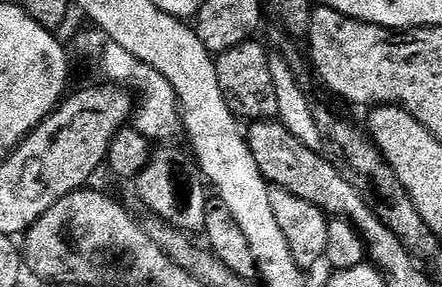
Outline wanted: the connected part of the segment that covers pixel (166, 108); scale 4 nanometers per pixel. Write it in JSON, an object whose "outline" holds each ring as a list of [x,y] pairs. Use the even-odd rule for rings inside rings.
{"outline":[[[87,27],[76,39],[75,45],[85,60],[91,60],[99,68],[99,73],[103,76],[100,78],[104,82],[130,87],[137,94],[137,104],[133,109],[133,127],[142,137],[146,137],[152,143],[167,143],[183,133],[183,118],[179,100],[173,91],[173,83],[169,83],[169,79],[165,79],[161,71],[153,71],[149,63],[141,63],[137,55],[129,55],[125,47],[113,43],[109,35],[94,27]]]}

